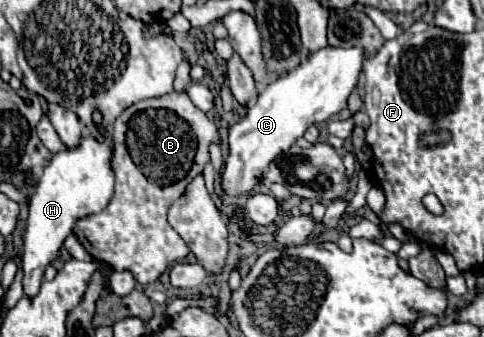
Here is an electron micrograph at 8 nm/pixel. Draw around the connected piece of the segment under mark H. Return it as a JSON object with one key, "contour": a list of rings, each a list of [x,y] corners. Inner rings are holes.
{"contour":[[[110,130],[104,132],[104,142],[98,142],[94,136],[84,136],[80,146],[74,150],[64,150],[52,156],[50,164],[44,168],[38,184],[36,184],[36,192],[30,196],[30,216],[26,220],[26,230],[24,230],[24,238],[22,238],[22,252],[20,252],[20,266],[24,272],[22,278],[22,286],[24,286],[24,294],[28,298],[36,296],[36,292],[40,290],[42,284],[42,276],[46,266],[50,266],[58,256],[60,256],[60,248],[64,244],[64,240],[72,234],[74,224],[88,216],[88,214],[96,214],[102,212],[114,192],[114,172],[110,168],[110,156],[112,156],[112,134]]]}

